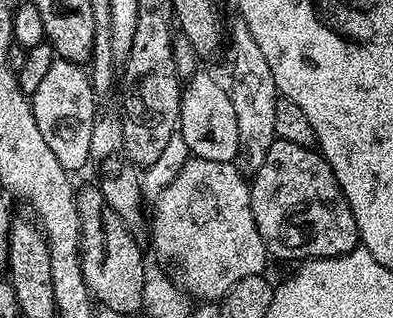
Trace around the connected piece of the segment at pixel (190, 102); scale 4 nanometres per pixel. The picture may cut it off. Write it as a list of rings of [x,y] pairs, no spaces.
[[[198,72],[184,83],[181,92],[179,132],[190,155],[203,160],[233,162],[241,153],[238,121],[230,91],[220,86],[209,74]]]

